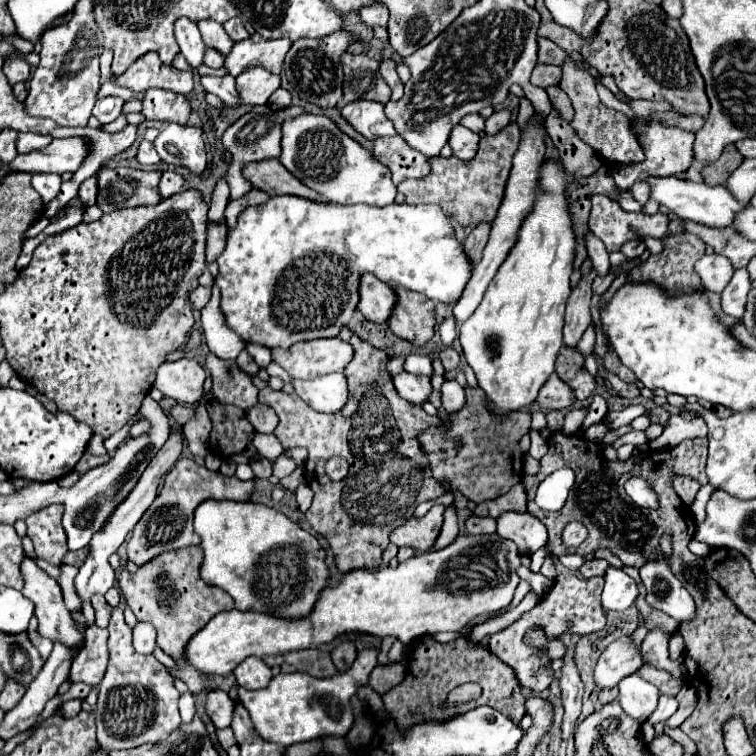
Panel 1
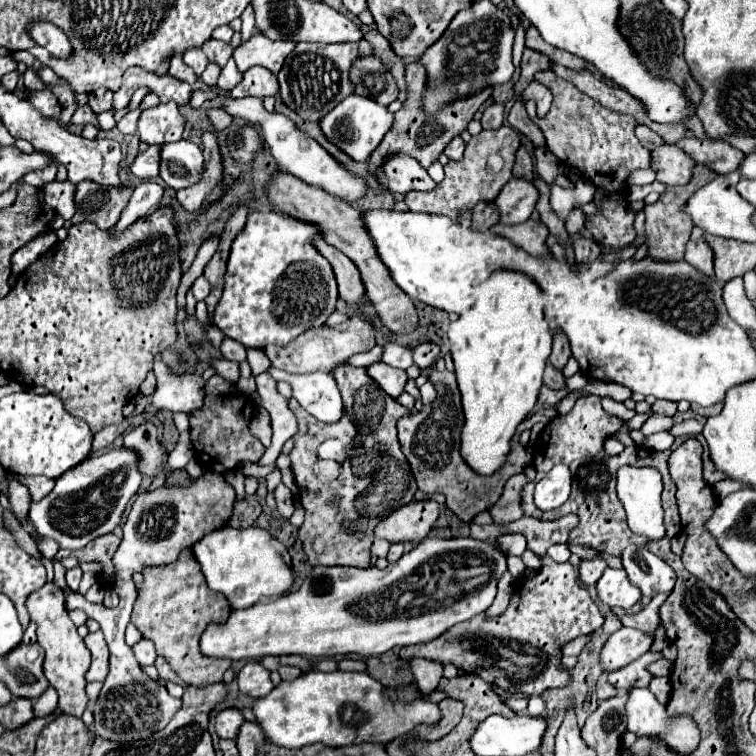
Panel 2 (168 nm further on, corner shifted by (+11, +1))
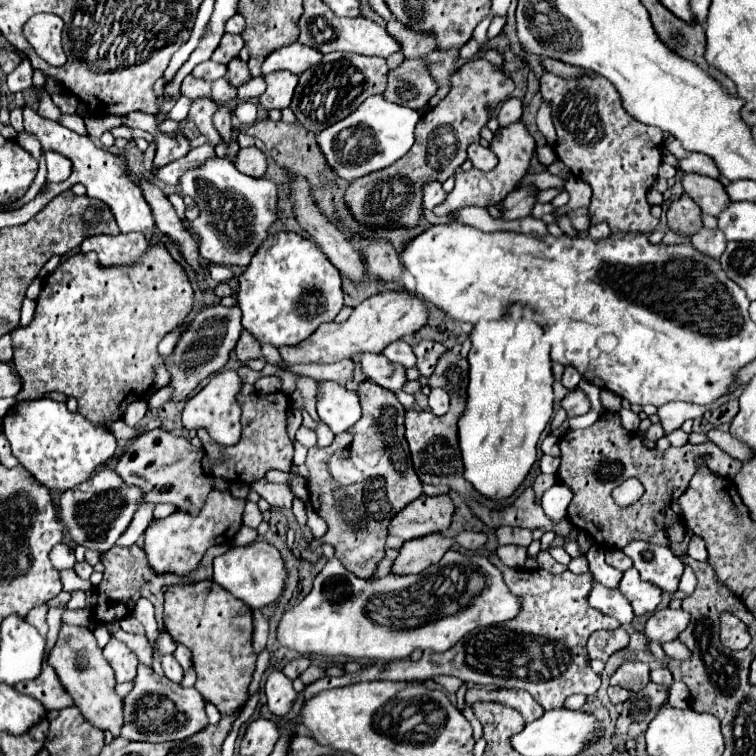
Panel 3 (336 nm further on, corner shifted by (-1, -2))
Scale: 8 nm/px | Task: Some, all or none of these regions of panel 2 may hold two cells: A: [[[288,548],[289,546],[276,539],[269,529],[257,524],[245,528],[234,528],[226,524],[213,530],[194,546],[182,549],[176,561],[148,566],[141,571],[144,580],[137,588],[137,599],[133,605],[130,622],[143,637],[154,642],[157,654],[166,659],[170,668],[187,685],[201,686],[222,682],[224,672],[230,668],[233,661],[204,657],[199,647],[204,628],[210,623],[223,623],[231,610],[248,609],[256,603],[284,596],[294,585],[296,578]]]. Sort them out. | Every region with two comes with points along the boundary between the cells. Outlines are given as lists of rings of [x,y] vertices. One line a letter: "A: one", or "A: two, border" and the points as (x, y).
A: two, border (191, 547), (192, 554), (199, 564), (205, 583), (213, 590), (219, 592), (231, 609)

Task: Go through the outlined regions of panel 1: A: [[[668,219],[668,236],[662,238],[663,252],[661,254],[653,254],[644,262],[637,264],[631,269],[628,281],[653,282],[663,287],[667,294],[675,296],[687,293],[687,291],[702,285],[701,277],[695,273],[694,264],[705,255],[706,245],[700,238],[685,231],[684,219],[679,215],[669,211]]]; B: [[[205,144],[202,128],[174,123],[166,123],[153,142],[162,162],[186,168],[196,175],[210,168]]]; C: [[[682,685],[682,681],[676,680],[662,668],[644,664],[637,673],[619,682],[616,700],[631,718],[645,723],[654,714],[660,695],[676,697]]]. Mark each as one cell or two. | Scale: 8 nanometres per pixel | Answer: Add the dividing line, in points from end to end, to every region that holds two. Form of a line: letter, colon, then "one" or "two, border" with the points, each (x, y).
A: one
B: one
C: two, border (636, 673), (652, 683), (660, 694)

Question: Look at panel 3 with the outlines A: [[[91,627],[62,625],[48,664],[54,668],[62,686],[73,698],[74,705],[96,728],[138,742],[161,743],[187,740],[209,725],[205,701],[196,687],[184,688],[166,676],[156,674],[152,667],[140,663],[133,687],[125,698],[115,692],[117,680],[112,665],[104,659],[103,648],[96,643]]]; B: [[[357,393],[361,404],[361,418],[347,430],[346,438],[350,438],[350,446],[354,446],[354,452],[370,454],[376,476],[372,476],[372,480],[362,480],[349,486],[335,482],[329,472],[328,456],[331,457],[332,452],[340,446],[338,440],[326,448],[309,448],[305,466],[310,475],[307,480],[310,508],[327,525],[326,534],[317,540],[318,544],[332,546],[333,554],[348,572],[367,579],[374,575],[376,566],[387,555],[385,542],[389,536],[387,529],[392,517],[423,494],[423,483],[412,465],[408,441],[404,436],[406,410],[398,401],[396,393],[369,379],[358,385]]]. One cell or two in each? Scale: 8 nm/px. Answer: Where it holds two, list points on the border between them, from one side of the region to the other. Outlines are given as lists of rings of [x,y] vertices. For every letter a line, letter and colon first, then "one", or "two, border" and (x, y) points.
A: two, border (124, 698), (123, 724), (119, 731), (120, 736)
B: one

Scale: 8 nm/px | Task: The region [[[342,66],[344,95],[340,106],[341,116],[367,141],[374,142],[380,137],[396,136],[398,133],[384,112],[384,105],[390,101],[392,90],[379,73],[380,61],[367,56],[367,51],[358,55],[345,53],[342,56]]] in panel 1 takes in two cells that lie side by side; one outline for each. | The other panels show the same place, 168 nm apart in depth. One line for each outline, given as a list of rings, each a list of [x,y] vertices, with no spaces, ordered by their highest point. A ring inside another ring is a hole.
[[[367,51],[342,56],[344,70],[343,97],[341,104],[370,100],[388,104],[391,99],[391,87],[379,73],[380,61],[367,56]]]
[[[359,100],[341,104],[340,112],[367,141],[374,142],[377,138],[398,134],[391,119],[385,115],[384,104],[379,102]]]

